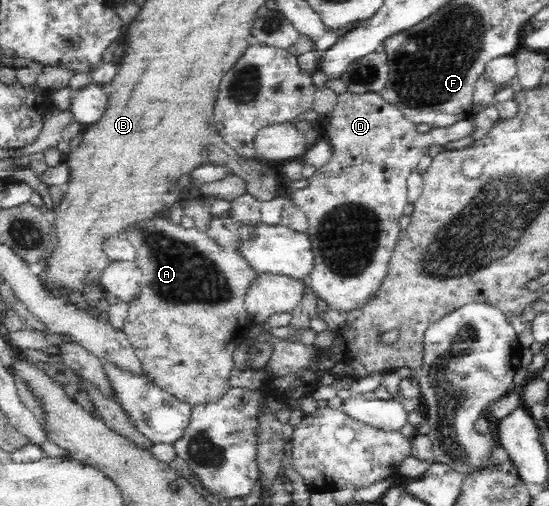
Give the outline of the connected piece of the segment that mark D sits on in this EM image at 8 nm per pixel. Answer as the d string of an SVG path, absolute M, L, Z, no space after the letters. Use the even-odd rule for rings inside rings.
M345 91L338 94L335 108L324 118L321 128L323 138L329 141L333 154L325 166L315 170L305 188L291 191L290 199L308 217L308 229L312 250L312 269L308 284L318 297L327 301L329 308L341 313L362 305L375 290L379 290L392 248L397 244L400 217L408 204L409 174L417 168L427 151L456 140L469 137L477 130L475 115L448 127L432 128L427 134L420 133L416 124L395 104L389 104L379 92L355 94Z

